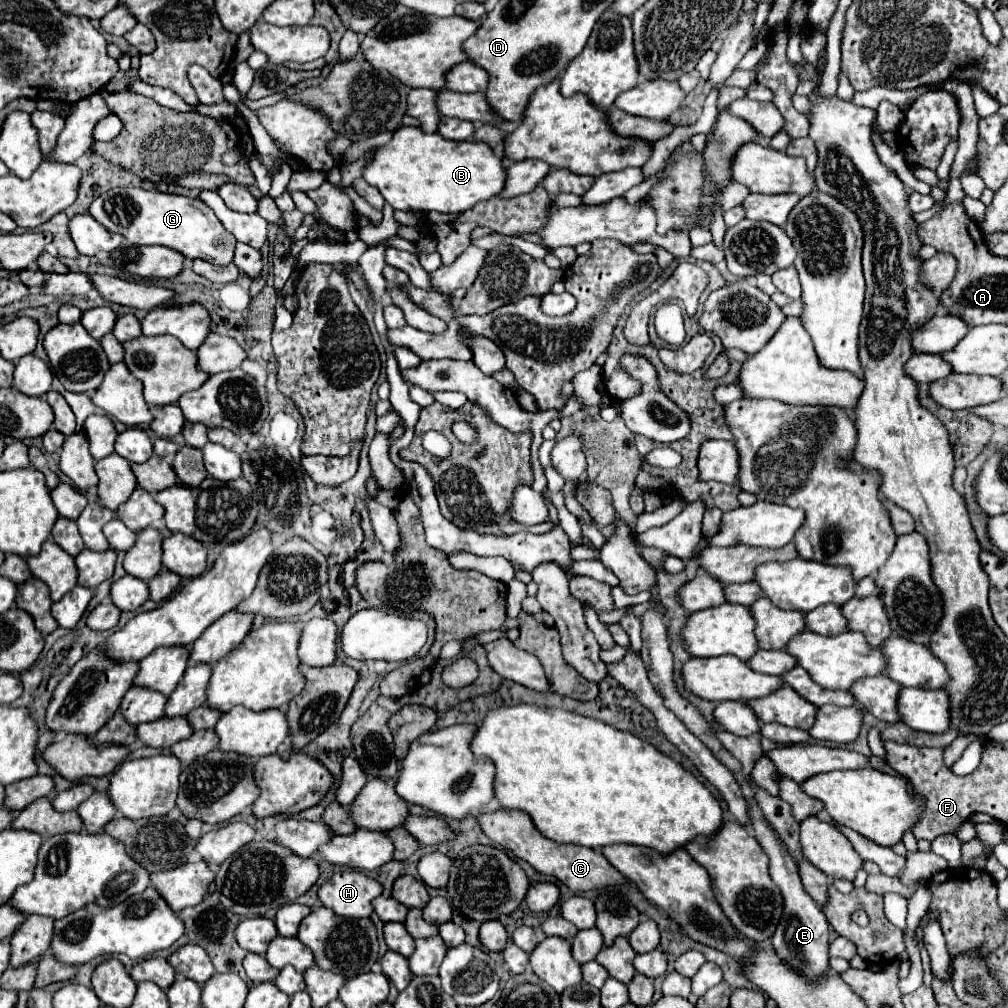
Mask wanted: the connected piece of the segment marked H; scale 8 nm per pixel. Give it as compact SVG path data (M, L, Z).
M342 870L318 888L318 898L344 918L366 918L372 914L372 900L382 894L378 880L364 872Z

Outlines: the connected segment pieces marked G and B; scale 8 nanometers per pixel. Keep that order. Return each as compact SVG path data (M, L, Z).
M114 188L100 194L88 210L104 228L122 234L136 246L160 244L182 252L190 260L208 260L210 264L232 262L236 238L220 224L214 212L196 198L161 192L157 189Z
M400 126L392 140L374 154L374 160L364 170L364 180L376 186L394 210L436 210L442 214L458 214L474 208L482 200L498 196L504 190L506 168L502 166L502 158L498 158L484 142L454 142L440 134L424 134L418 126Z

